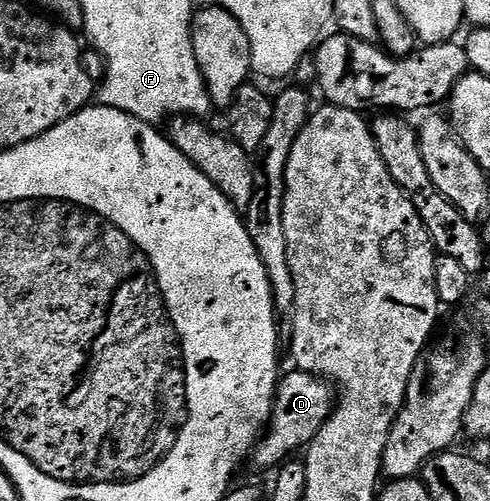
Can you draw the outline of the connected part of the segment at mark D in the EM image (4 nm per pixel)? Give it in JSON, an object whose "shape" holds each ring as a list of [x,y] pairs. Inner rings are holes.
{"shape":[[[292,370],[289,376],[281,375],[276,386],[276,401],[272,404],[272,416],[250,457],[251,463],[256,463],[260,468],[275,469],[291,457],[288,456],[291,452],[299,448],[300,451],[307,449],[320,427],[328,420],[333,407],[333,389],[320,377],[299,370]]]}

